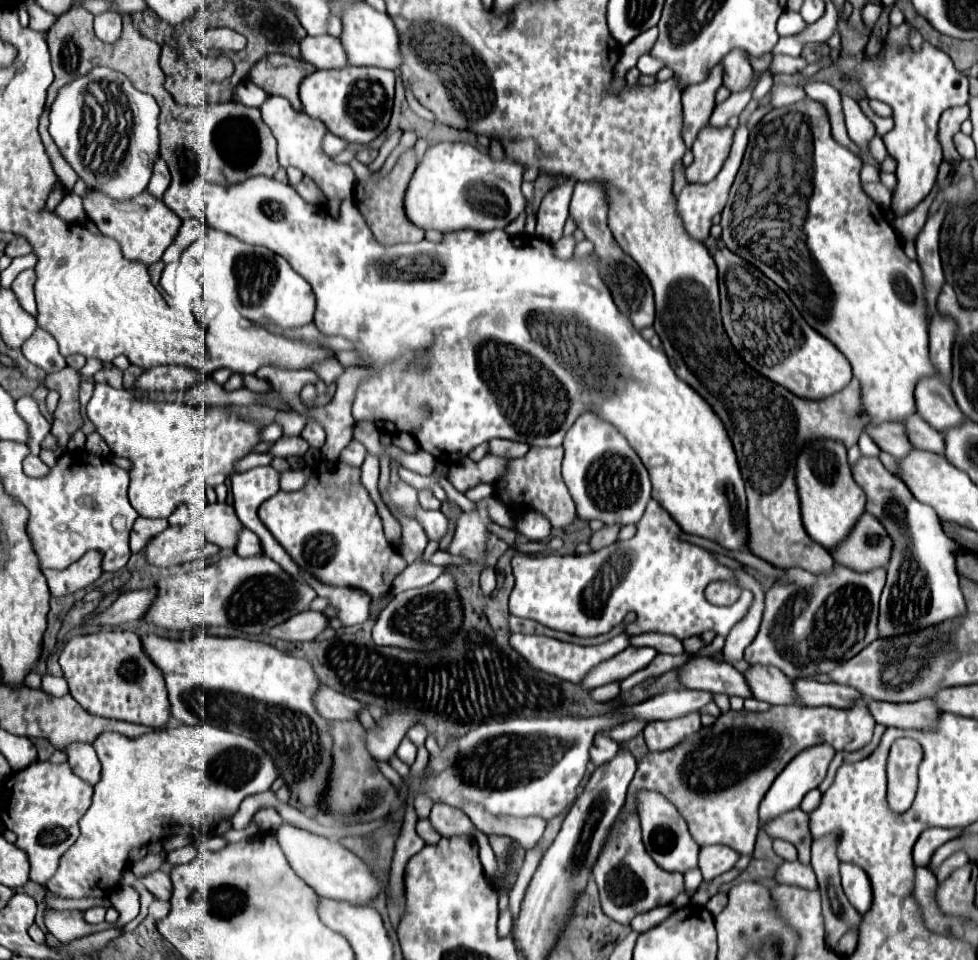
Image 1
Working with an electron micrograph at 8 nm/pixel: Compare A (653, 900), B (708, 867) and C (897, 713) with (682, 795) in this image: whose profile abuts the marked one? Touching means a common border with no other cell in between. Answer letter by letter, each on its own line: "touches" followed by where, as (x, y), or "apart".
A: touches (627, 815)
B: touches (724, 845)
C: touches (870, 712)

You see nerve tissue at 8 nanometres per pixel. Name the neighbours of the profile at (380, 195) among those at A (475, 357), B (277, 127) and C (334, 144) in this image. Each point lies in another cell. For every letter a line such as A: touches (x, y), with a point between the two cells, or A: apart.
A: touches (374, 236)
B: touches (354, 189)
C: apart

